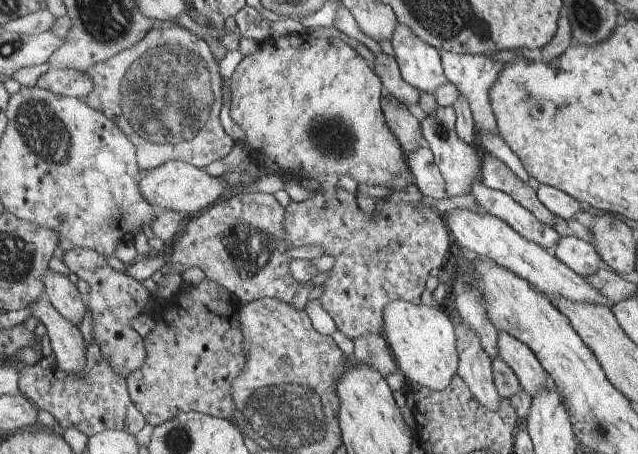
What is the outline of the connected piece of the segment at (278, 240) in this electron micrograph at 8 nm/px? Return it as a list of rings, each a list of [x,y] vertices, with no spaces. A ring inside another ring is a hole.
[[[238,193],[212,206],[198,217],[187,218],[182,235],[175,238],[176,243],[173,243],[174,252],[170,258],[174,260],[174,271],[176,267],[180,267],[180,271],[199,267],[209,280],[220,282],[230,292],[236,294],[244,304],[267,297],[278,298],[288,303],[294,301],[296,293],[301,291],[302,283],[290,271],[294,258],[286,253],[288,245],[293,246],[287,239],[287,210],[288,208],[278,203],[274,194]]]

